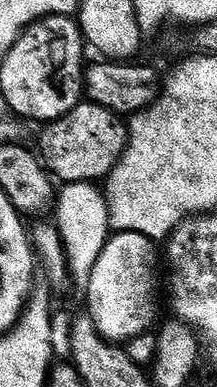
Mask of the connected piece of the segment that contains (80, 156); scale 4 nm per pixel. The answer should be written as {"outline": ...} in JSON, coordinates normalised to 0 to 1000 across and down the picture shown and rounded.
{"outline":[[[382,266],[355,279],[318,276],[272,310],[189,328],[203,333],[184,341],[175,411],[203,426],[207,444],[281,478],[456,468],[502,442],[548,385],[521,292],[433,266]]]}

